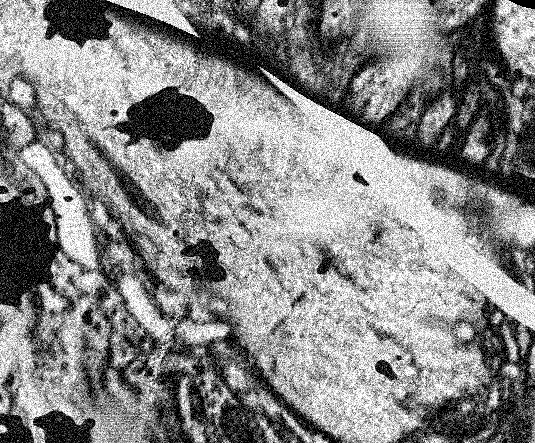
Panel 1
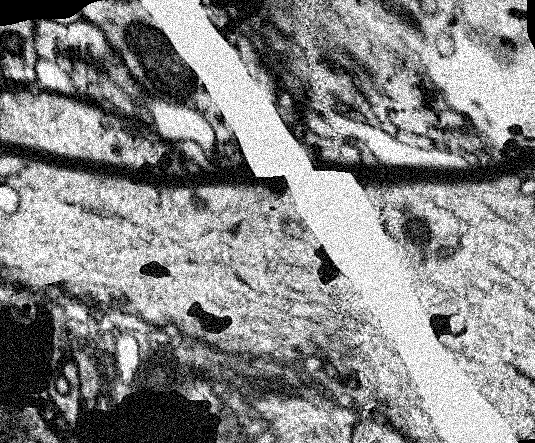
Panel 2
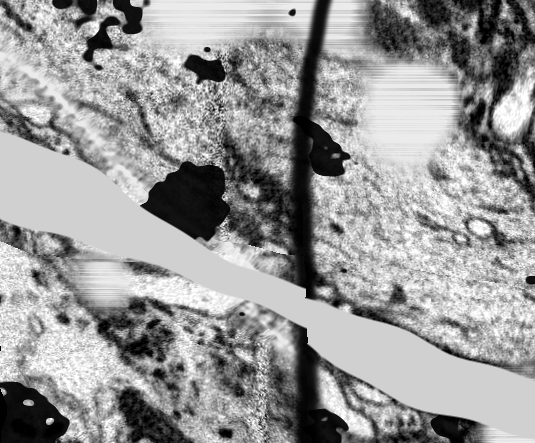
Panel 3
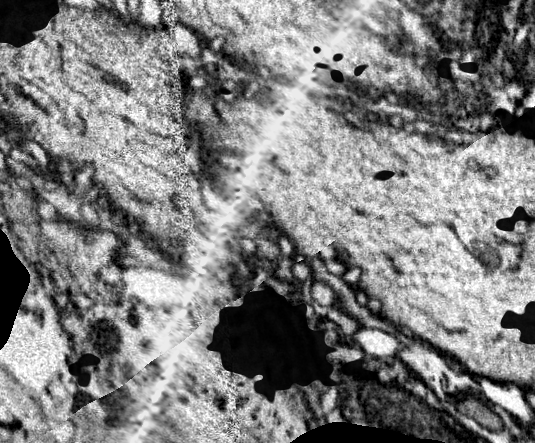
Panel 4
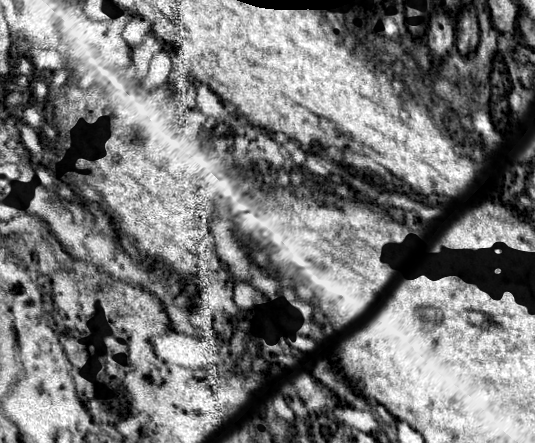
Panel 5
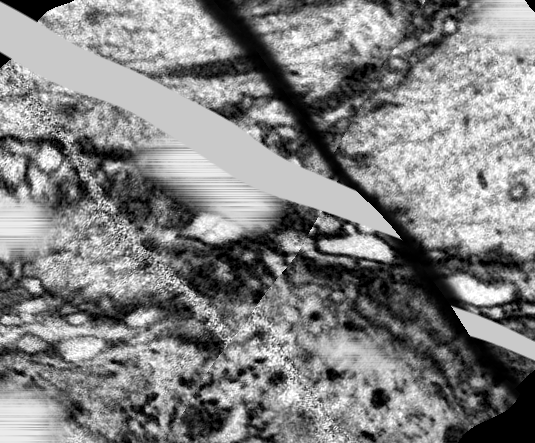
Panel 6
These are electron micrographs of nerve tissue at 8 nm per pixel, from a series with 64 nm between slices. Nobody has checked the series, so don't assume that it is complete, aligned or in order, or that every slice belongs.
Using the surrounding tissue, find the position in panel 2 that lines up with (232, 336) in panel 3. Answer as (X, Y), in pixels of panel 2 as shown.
(361, 117)

